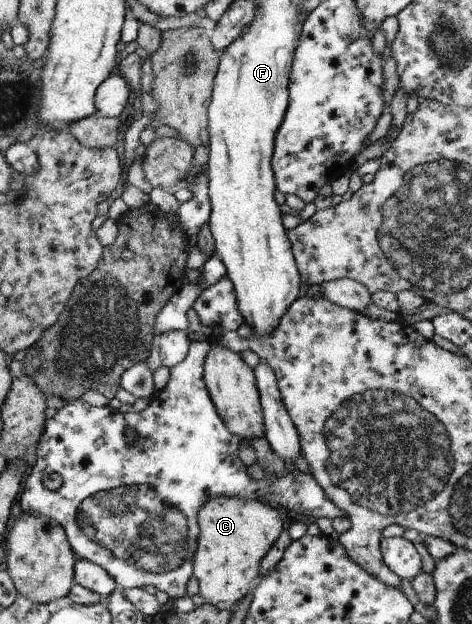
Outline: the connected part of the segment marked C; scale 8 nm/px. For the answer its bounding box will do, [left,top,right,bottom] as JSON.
[193,496,283,604]

